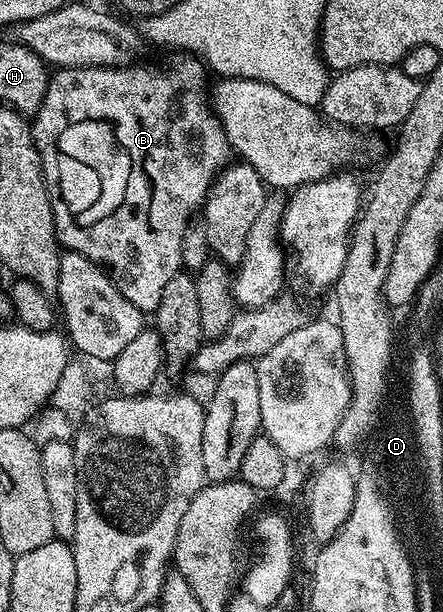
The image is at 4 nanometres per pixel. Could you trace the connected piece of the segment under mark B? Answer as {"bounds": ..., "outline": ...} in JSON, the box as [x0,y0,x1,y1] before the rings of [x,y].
{"bounds":[31,54,234,314],"outline":[[[176,54],[165,68],[155,68],[152,64],[137,62],[123,68],[62,68],[51,73],[46,90],[46,98],[42,98],[42,106],[34,114],[31,121],[32,137],[36,139],[36,149],[44,167],[44,181],[48,187],[48,197],[52,203],[52,213],[56,219],[56,238],[69,252],[77,252],[90,262],[108,273],[108,277],[118,286],[122,298],[126,302],[134,302],[138,310],[145,314],[155,313],[162,302],[162,290],[166,290],[166,282],[174,278],[182,268],[182,238],[188,229],[192,216],[201,211],[204,201],[216,176],[228,167],[234,153],[230,142],[220,125],[220,119],[212,111],[210,103],[209,69],[205,61],[191,54]]]}

